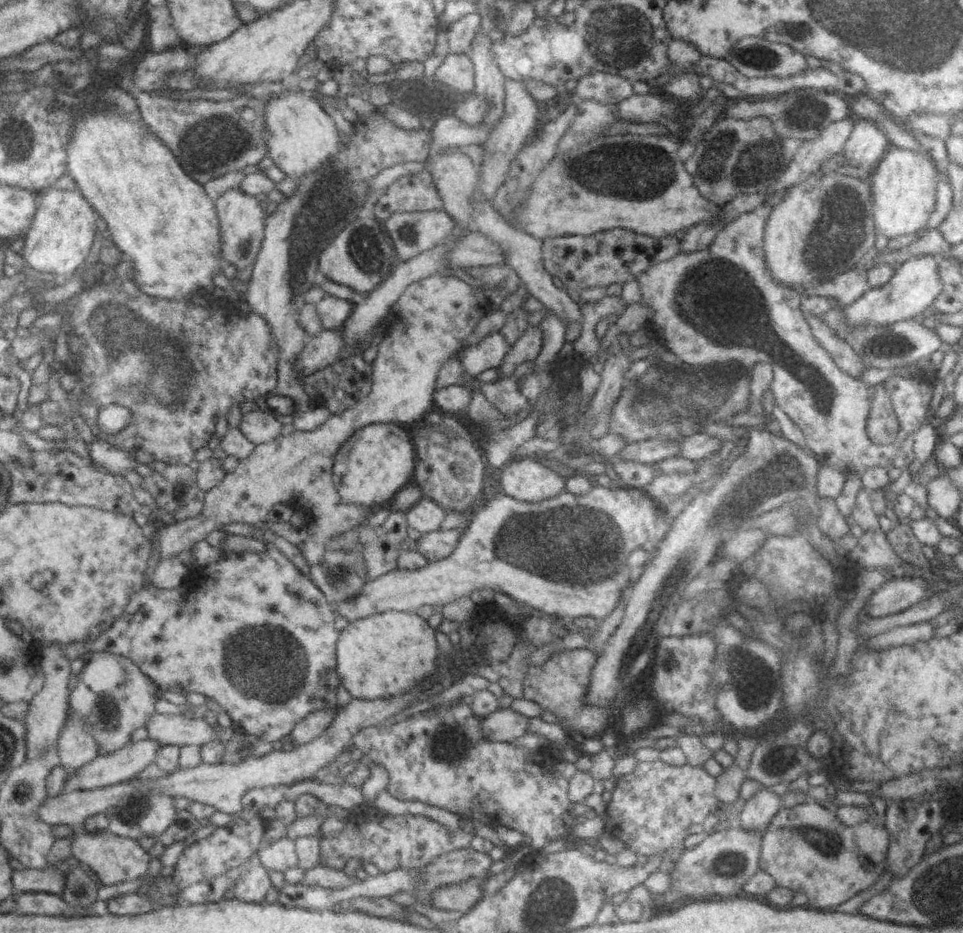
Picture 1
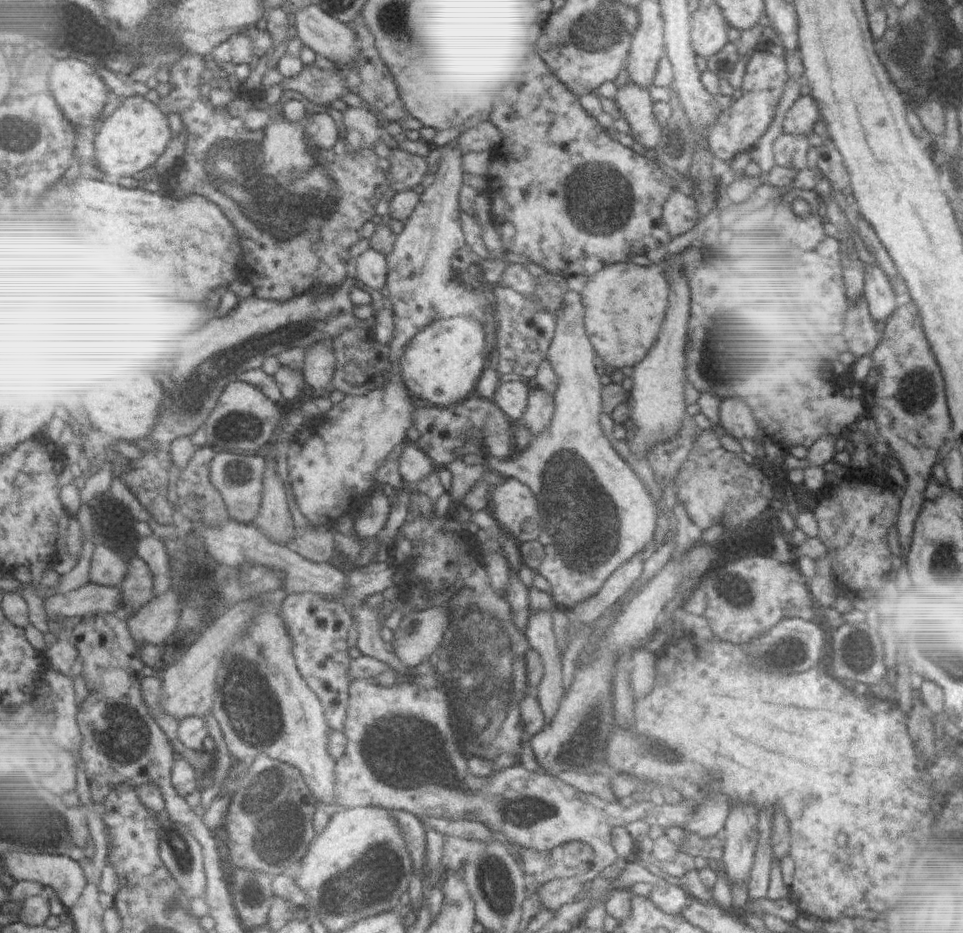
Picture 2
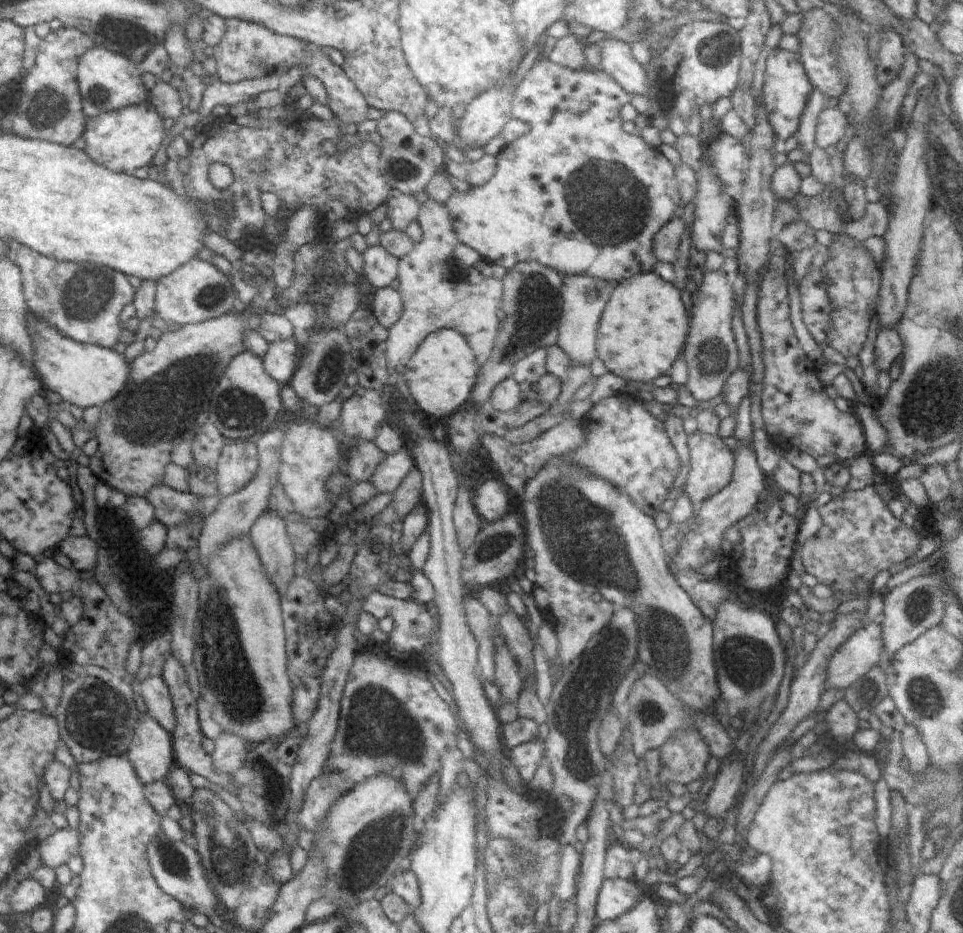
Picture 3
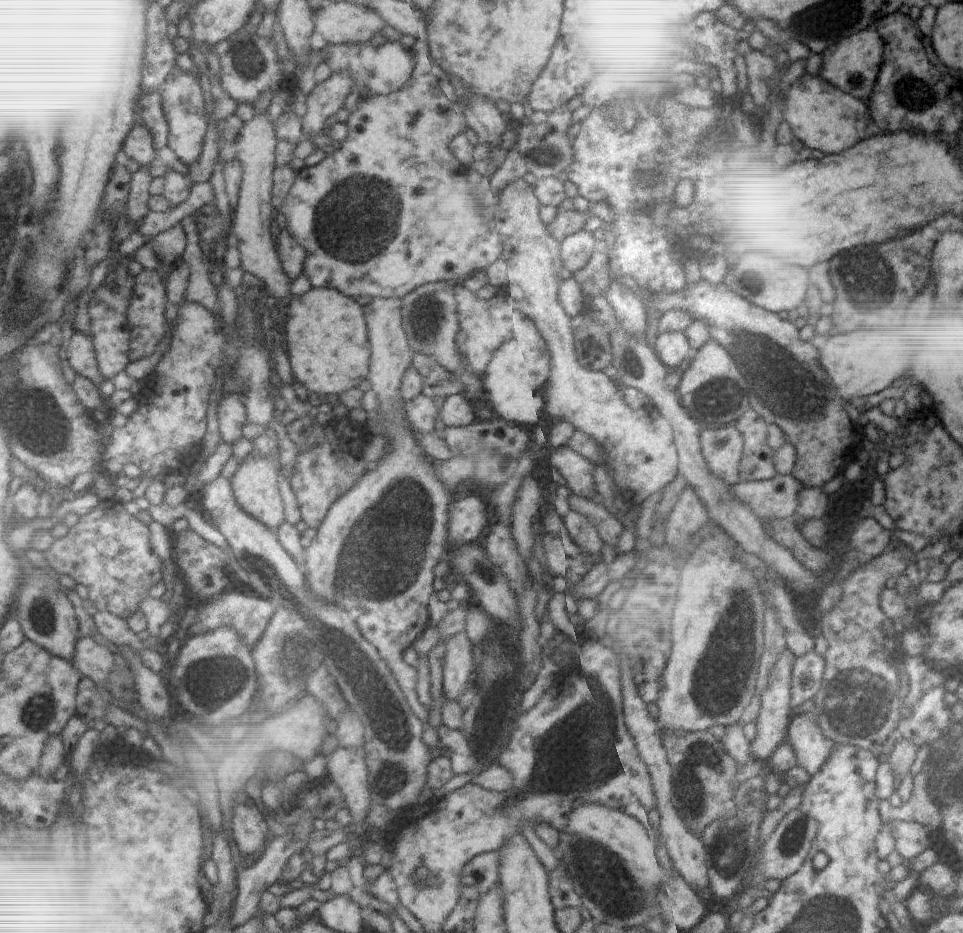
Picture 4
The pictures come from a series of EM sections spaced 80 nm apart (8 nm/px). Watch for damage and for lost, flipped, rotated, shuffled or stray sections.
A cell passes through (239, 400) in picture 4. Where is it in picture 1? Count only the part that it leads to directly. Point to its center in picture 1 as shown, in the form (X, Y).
(505, 724)

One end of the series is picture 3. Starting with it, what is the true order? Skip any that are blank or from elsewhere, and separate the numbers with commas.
3, 4, 1, 2

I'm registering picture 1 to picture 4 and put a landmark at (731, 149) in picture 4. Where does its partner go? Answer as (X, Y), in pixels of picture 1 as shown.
(121, 305)

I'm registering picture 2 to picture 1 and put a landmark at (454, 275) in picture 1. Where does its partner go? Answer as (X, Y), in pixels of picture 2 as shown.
(291, 502)

